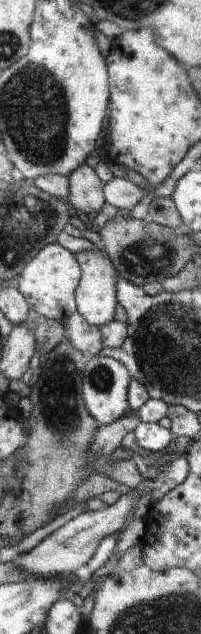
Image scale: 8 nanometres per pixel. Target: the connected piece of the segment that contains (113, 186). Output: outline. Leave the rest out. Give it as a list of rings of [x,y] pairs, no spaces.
[[[116,177],[105,183],[104,191],[107,203],[121,212],[130,212],[136,209],[146,195],[144,189],[134,185],[130,180]]]

